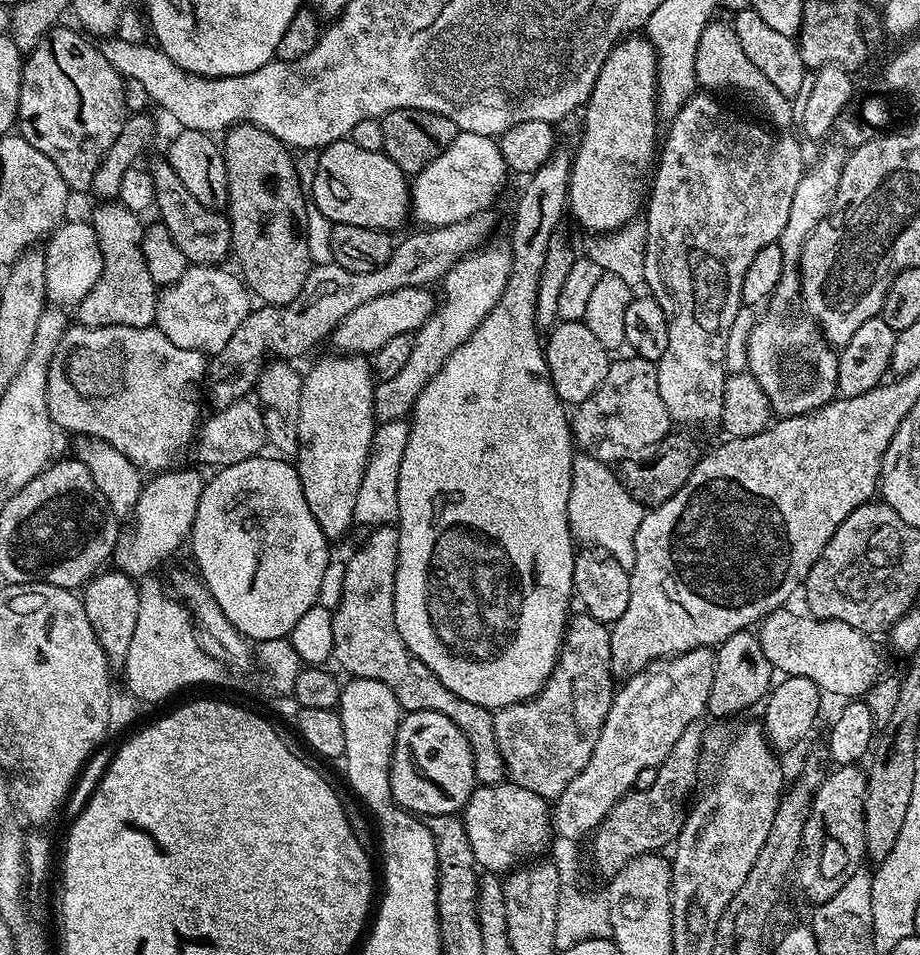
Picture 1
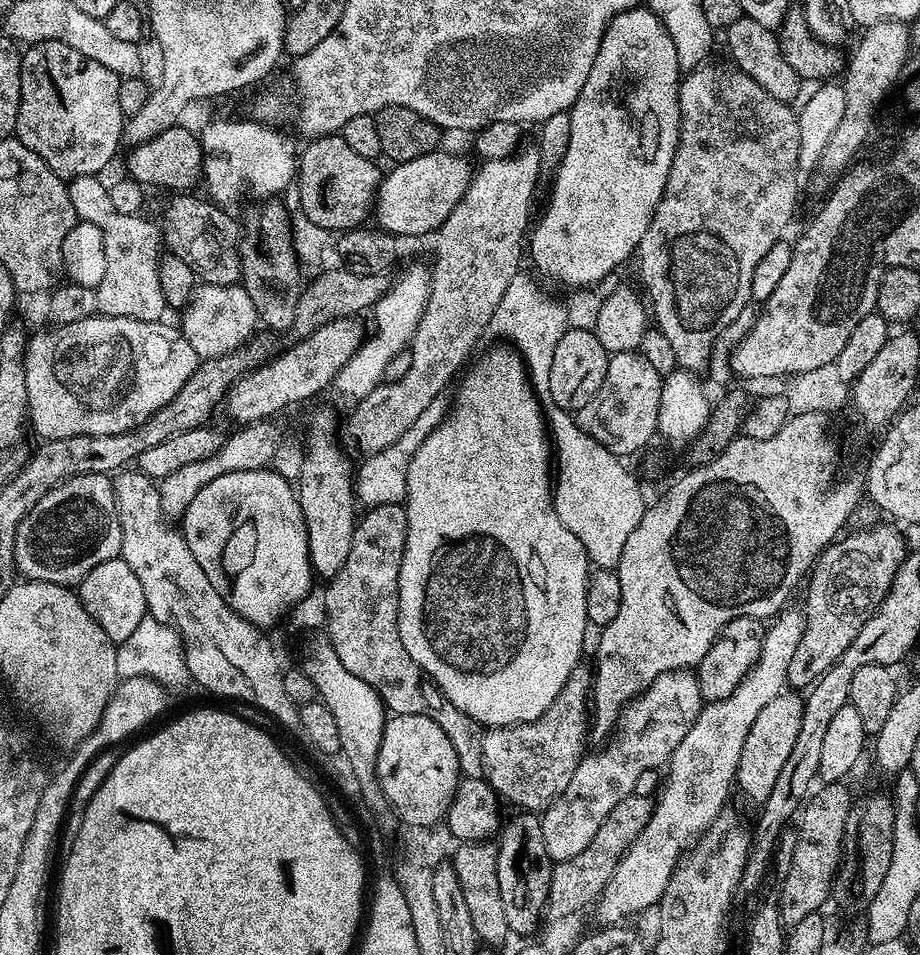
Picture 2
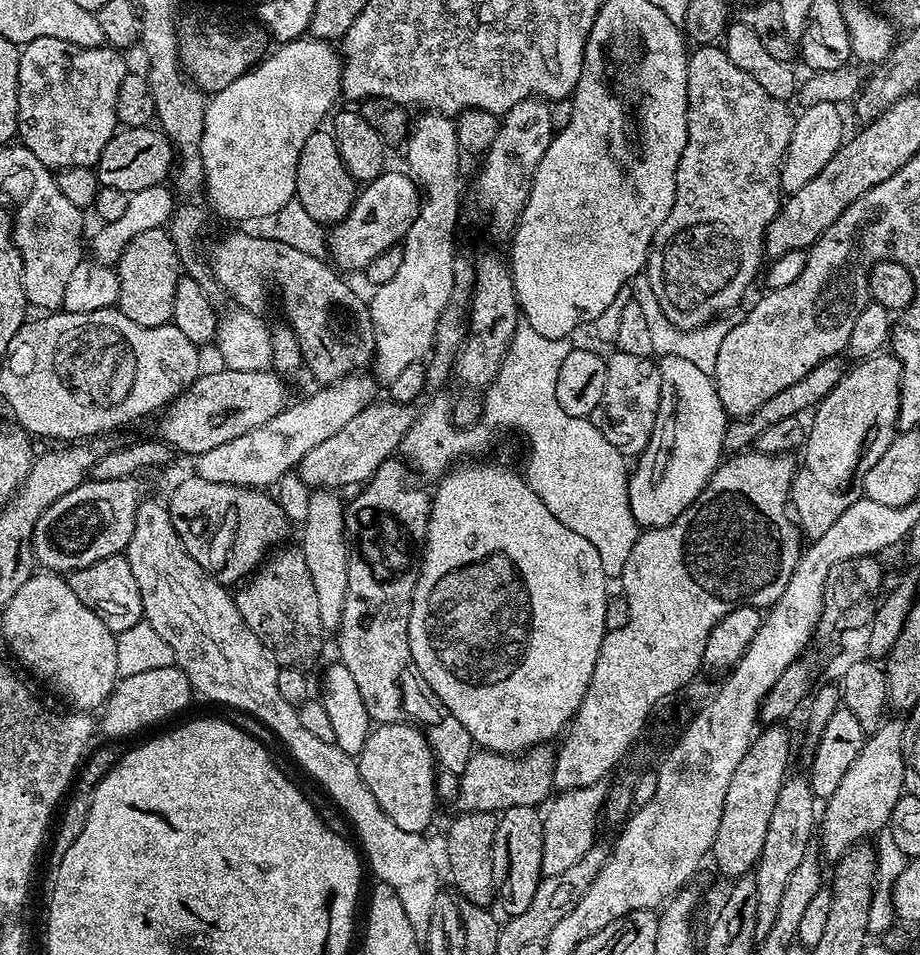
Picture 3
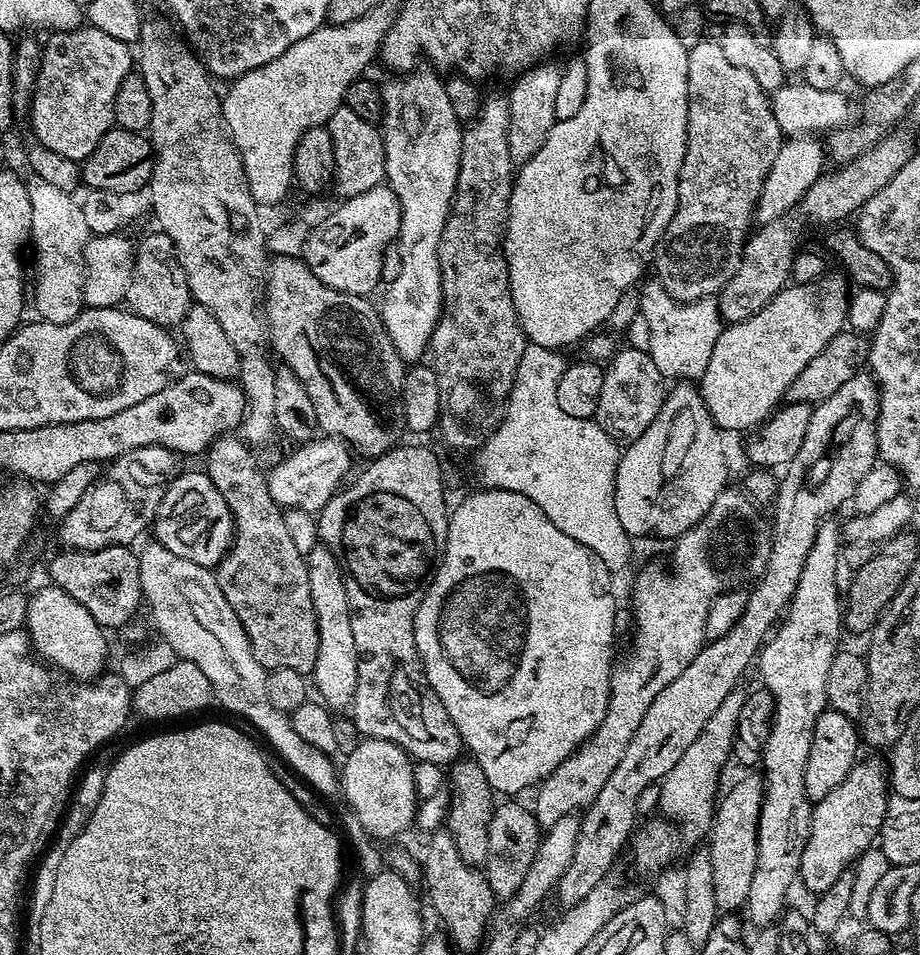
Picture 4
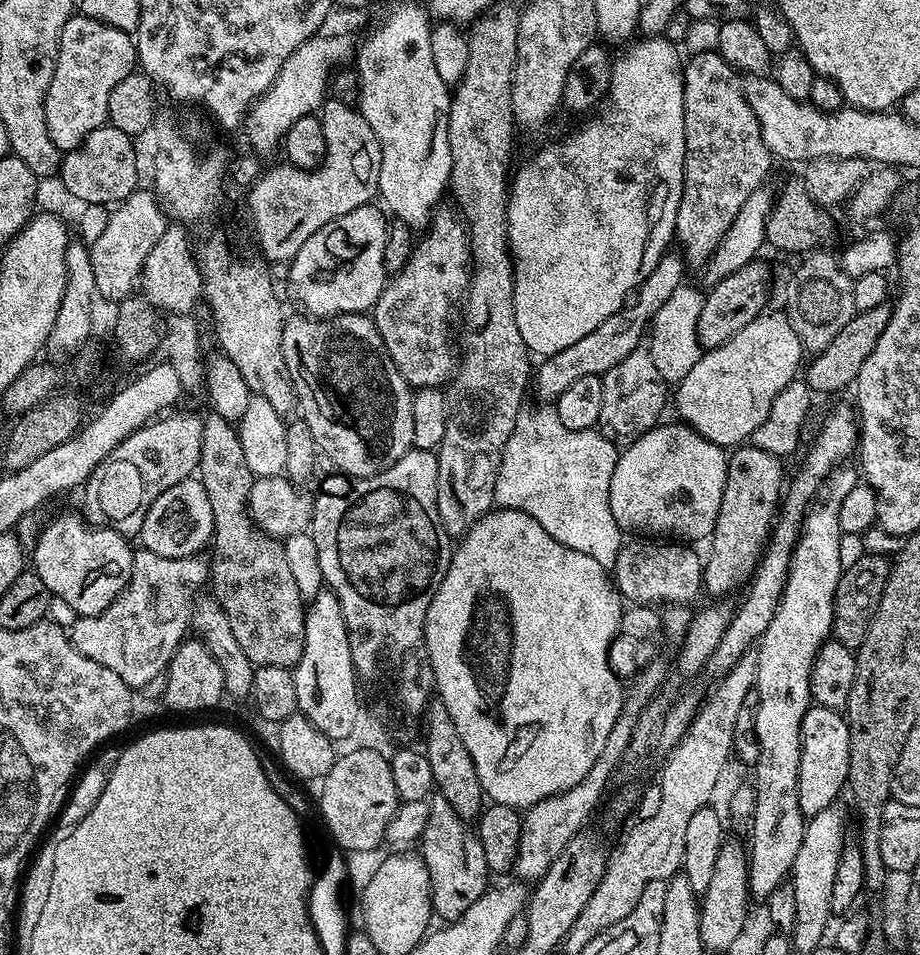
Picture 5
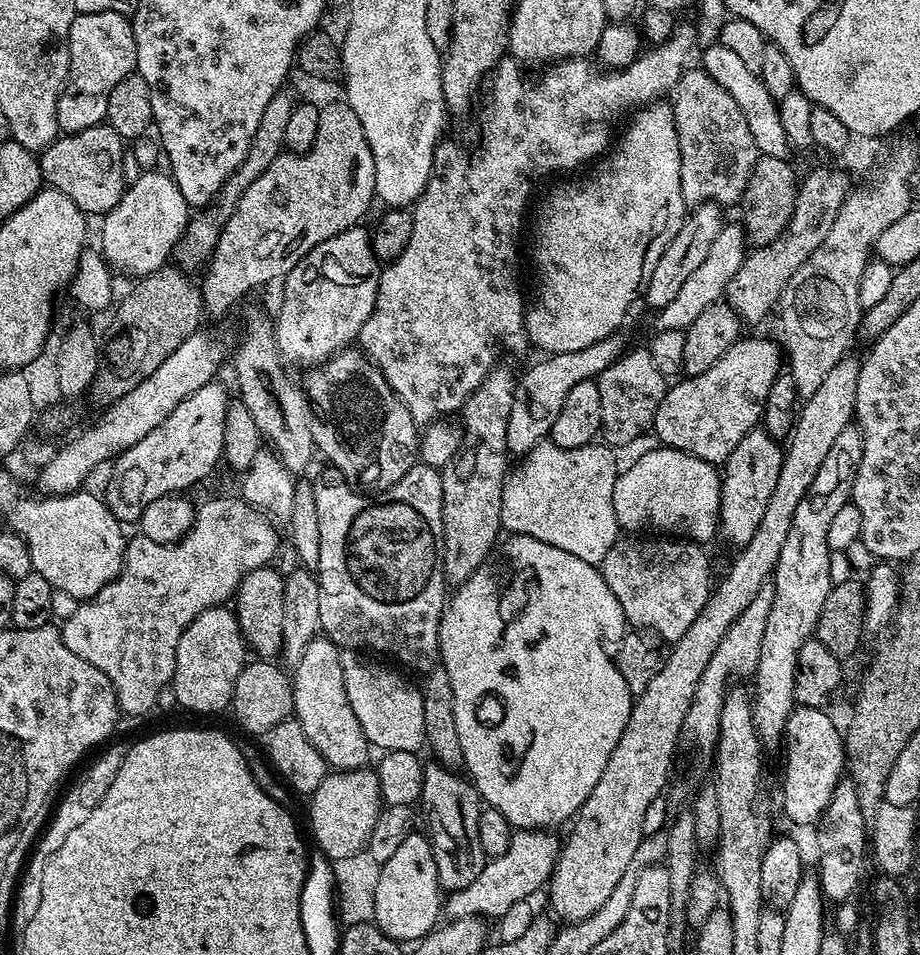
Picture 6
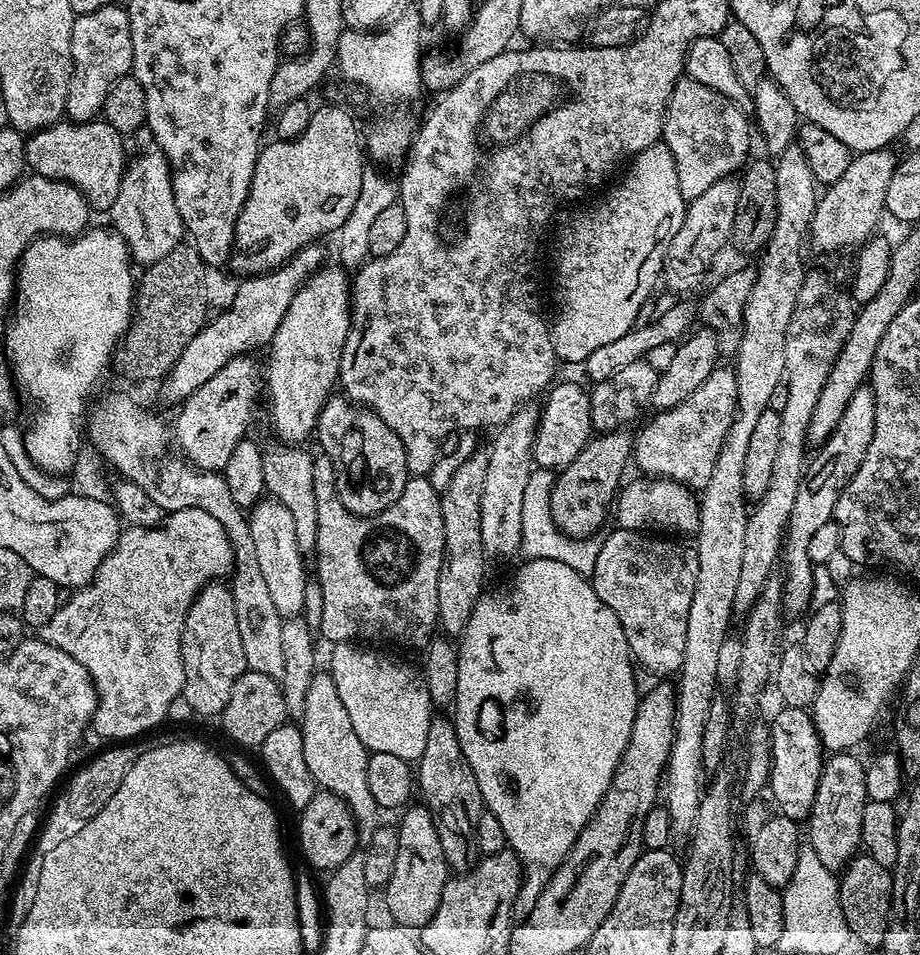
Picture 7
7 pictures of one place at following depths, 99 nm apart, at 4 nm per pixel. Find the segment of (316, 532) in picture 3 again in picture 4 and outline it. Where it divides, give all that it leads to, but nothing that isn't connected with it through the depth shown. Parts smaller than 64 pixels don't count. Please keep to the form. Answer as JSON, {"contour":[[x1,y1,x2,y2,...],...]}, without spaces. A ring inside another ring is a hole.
{"contour":[[317,546,306,557,310,593,318,624,318,658,310,675,314,681,314,692,329,709,347,709,351,705,352,695,358,682,358,654,354,646,354,629,350,627,352,611,350,598,346,594,344,572,336,560,336,555,329,548]]}

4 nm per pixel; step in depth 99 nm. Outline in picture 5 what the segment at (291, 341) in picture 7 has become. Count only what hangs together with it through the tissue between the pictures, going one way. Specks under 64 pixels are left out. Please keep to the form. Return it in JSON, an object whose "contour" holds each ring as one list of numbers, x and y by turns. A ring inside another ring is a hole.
{"contour":[[375,203,363,204,350,214,342,214,342,218,334,218,334,222,306,238,302,250,287,265,292,296,307,315,331,318,348,312,364,314,378,302,386,283,384,255,390,224,376,207]]}

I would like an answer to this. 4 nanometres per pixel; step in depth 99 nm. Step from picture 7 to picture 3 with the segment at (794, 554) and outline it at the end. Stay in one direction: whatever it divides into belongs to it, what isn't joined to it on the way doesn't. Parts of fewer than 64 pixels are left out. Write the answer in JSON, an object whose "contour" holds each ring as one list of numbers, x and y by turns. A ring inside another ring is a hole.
{"contour":[[789,775,785,779,782,790,778,794,778,806,774,806,774,814,770,818,770,830,766,830,766,846,762,846,760,860,755,864,754,875,758,882,758,918,756,934,762,938,770,934,770,926,774,926,774,918,780,909,782,893,790,882,790,874,794,874,798,862,809,855,808,843,813,843,814,829,818,824,818,804,803,775]]}

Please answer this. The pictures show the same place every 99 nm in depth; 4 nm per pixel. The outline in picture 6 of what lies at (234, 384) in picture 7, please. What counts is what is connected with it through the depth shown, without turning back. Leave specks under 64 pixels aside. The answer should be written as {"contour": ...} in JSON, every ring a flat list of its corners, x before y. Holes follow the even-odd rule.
{"contour":[[220,382,202,386,202,390,194,390,194,394,178,402,169,416,142,438,142,442,134,442,134,446,115,457,111,468,116,481,109,486,106,495,109,510,122,522,136,522,150,502,183,493,183,488,202,483,224,455,224,427,229,403,228,392]]}

